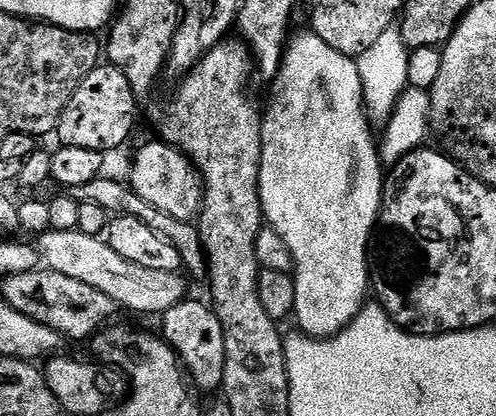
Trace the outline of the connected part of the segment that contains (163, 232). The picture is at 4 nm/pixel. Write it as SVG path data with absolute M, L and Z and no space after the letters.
M101 177L89 181L86 185L71 188L70 194L79 204L102 205L102 209L108 212L109 216L138 217L138 221L142 221L142 225L150 225L150 229L154 229L154 233L158 233L158 237L162 237L167 243L174 245L174 249L178 249L181 268L189 276L192 274L194 278L200 280L207 276L208 259L204 255L204 246L200 240L200 228L195 222L178 221L178 217L170 217L170 213L162 213L162 209L154 209L154 205L142 201L142 197L138 197L138 193L133 191L127 182L119 183L116 179Z

